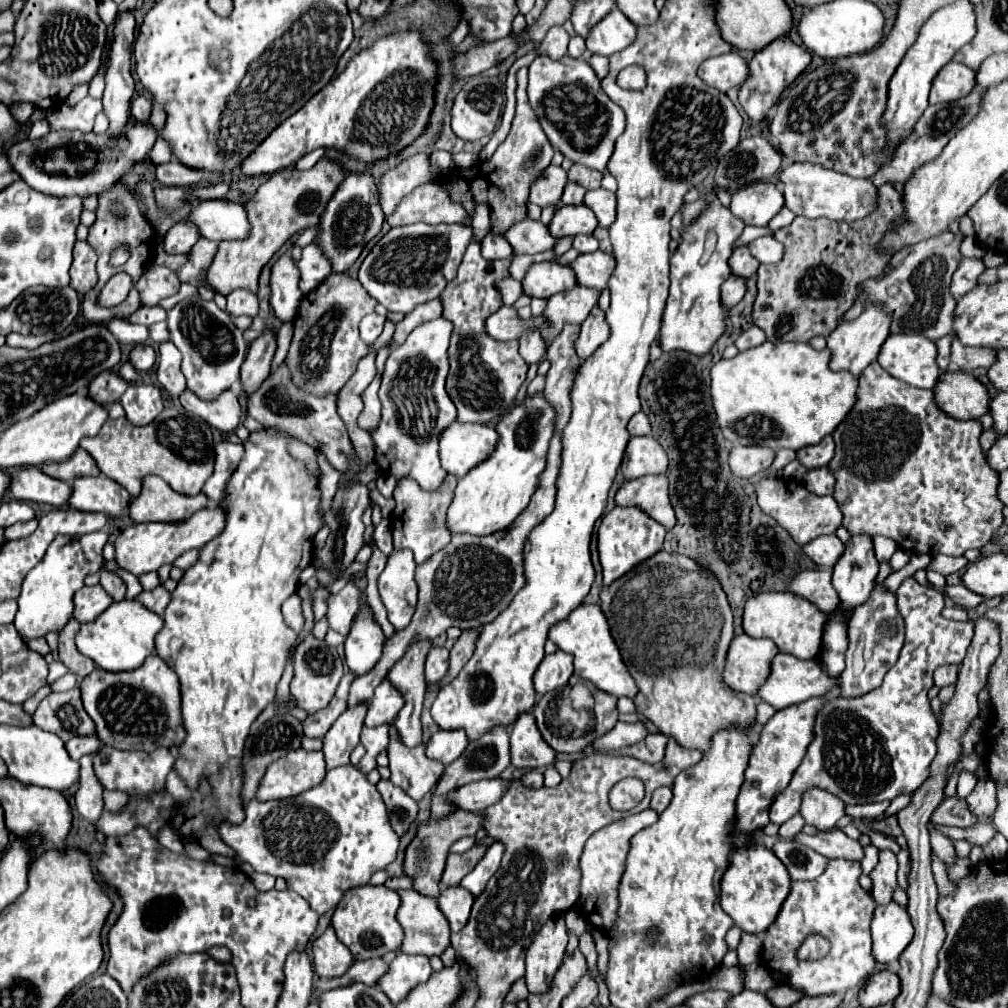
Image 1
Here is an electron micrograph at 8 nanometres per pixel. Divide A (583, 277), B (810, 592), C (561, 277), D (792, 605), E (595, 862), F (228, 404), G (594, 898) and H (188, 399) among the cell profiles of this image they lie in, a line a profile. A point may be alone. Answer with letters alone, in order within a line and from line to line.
A
B
C
D
E G
F H

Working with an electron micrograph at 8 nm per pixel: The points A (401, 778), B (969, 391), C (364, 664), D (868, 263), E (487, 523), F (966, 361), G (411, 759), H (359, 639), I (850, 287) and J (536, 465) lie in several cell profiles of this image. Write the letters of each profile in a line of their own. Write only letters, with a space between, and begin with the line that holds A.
A G
B
C H
D I
E J
F

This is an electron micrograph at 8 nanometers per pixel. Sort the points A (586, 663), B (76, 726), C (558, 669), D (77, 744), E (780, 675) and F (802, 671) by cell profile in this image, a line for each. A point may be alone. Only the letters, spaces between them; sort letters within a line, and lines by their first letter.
A
B
C
D
E F

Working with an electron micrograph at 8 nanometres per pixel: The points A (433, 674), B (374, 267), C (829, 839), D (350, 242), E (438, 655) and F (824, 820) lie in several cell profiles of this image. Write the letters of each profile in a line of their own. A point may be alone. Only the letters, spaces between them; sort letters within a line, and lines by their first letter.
A E
B
C
D
F

